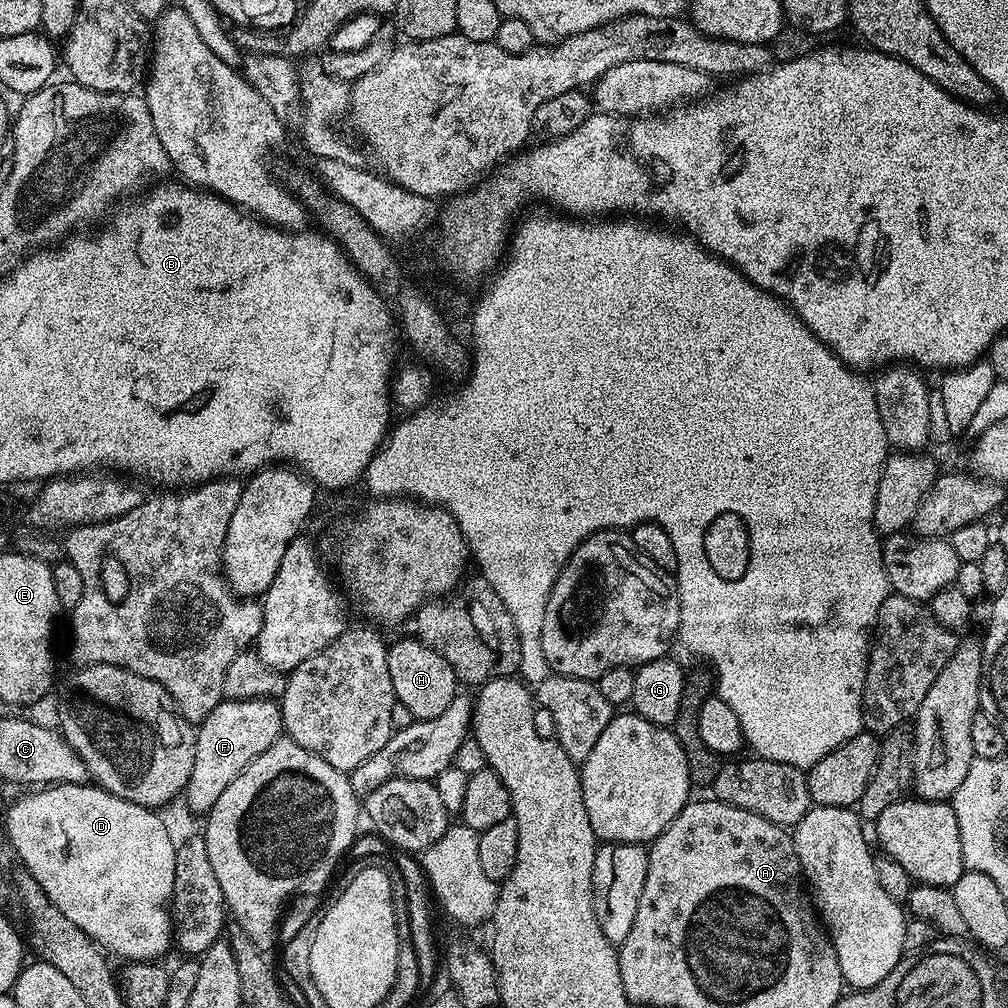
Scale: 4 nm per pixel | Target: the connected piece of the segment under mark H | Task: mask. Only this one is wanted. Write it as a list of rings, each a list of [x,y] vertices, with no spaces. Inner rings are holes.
[[[419,638],[411,639],[391,641],[388,644],[390,682],[394,682],[394,694],[398,703],[409,709],[415,719],[438,718],[438,714],[442,714],[442,710],[446,710],[446,706],[450,706],[458,694],[456,675],[442,654],[426,646]]]

